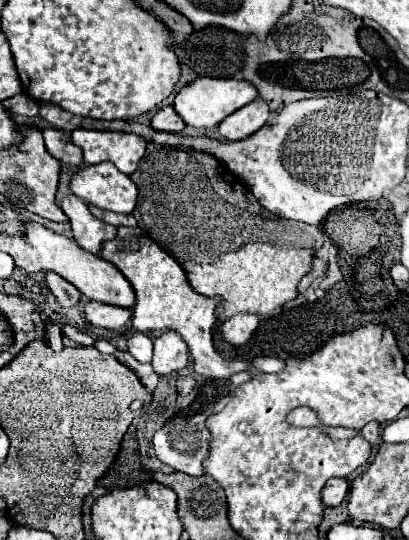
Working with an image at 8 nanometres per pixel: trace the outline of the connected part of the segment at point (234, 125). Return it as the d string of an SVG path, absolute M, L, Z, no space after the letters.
M259 99L239 109L239 113L227 117L227 121L221 121L219 133L227 143L241 141L243 137L249 137L255 131L259 131L267 123L267 119L269 119L269 107L263 99Z

